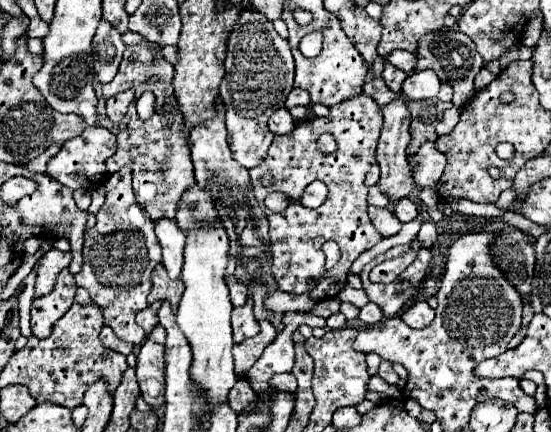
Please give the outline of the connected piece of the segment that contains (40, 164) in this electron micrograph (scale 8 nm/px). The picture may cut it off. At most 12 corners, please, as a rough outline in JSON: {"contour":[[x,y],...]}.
{"contour":[[63,144],[49,146],[29,164],[17,164],[33,172],[47,172],[47,162],[61,150]]}

